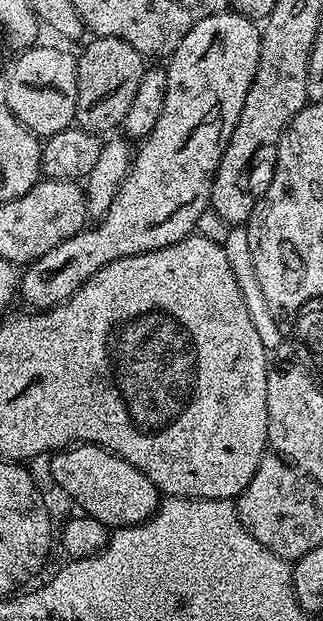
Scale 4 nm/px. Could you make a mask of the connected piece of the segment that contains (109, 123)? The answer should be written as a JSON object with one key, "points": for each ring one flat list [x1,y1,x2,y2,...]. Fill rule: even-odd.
{"points":[[92,36,83,50,78,50,75,66,77,67,77,107,75,121,78,128,96,135,104,135,110,129,118,130,129,107,137,96,137,87,141,87,145,58,129,43,116,37]]}

